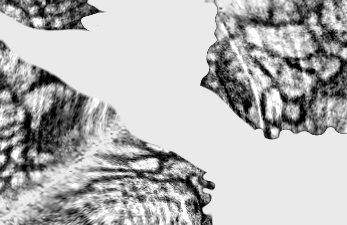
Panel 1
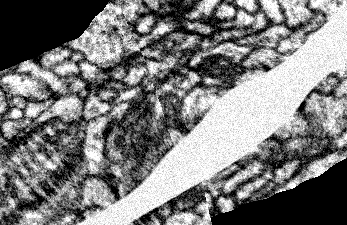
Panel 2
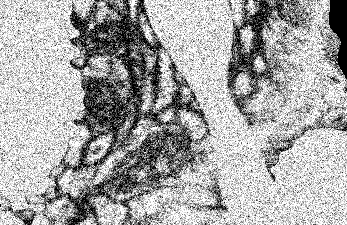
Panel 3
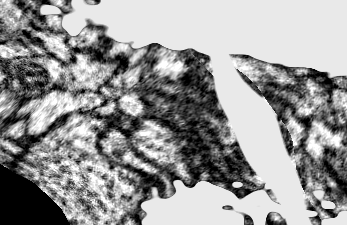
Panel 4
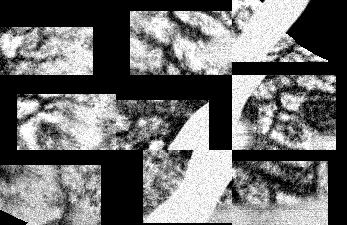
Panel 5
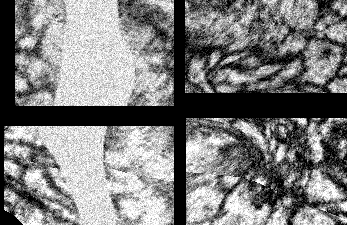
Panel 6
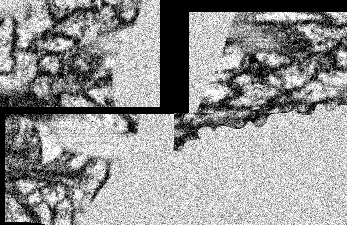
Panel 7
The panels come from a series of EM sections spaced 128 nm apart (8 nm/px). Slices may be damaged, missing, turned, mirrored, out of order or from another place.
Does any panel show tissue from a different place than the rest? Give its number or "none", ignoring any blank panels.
none

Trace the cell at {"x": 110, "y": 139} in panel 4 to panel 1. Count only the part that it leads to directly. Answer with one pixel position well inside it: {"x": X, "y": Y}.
{"x": 179, "y": 169}

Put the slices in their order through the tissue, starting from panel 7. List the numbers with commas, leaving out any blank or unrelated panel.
7, 2, 6, 3, 1, 4, 5

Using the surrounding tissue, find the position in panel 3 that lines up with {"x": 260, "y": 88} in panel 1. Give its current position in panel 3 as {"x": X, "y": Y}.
{"x": 141, "y": 184}

